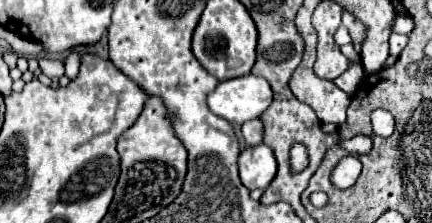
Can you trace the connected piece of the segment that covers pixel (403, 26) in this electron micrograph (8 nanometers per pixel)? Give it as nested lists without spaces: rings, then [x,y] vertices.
[[[398,16],[392,24],[392,32],[396,34],[408,34],[412,28],[414,28],[414,22],[410,16]]]

